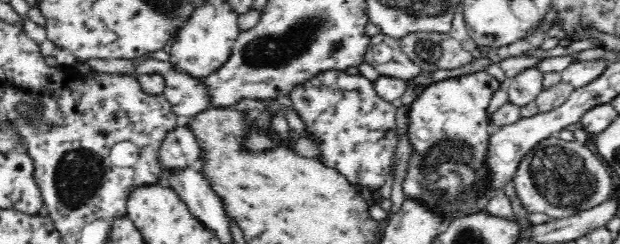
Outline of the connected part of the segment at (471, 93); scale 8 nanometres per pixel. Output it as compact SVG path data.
M485 71L467 75L456 75L429 84L412 99L408 106L407 138L412 147L412 156L408 158L406 176L402 180L402 191L406 199L420 201L440 216L448 224L452 219L469 216L484 211L486 200L492 195L490 188L490 170L487 166L487 154L492 129L488 125L486 108L500 83Z

